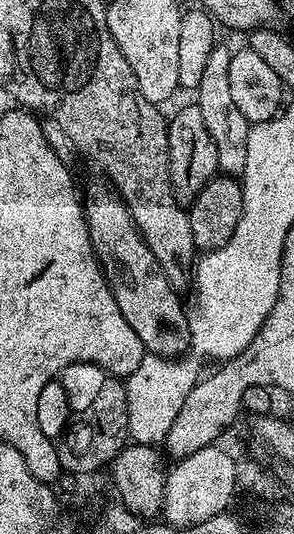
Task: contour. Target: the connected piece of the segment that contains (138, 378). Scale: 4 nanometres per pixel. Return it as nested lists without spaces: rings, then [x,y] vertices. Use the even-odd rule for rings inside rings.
[[[144,355],[141,366],[126,377],[127,413],[129,414],[128,437],[137,444],[159,446],[166,441],[169,426],[173,426],[181,406],[185,406],[185,398],[189,398],[189,390],[200,379],[201,371],[188,358],[171,359],[166,356]]]

